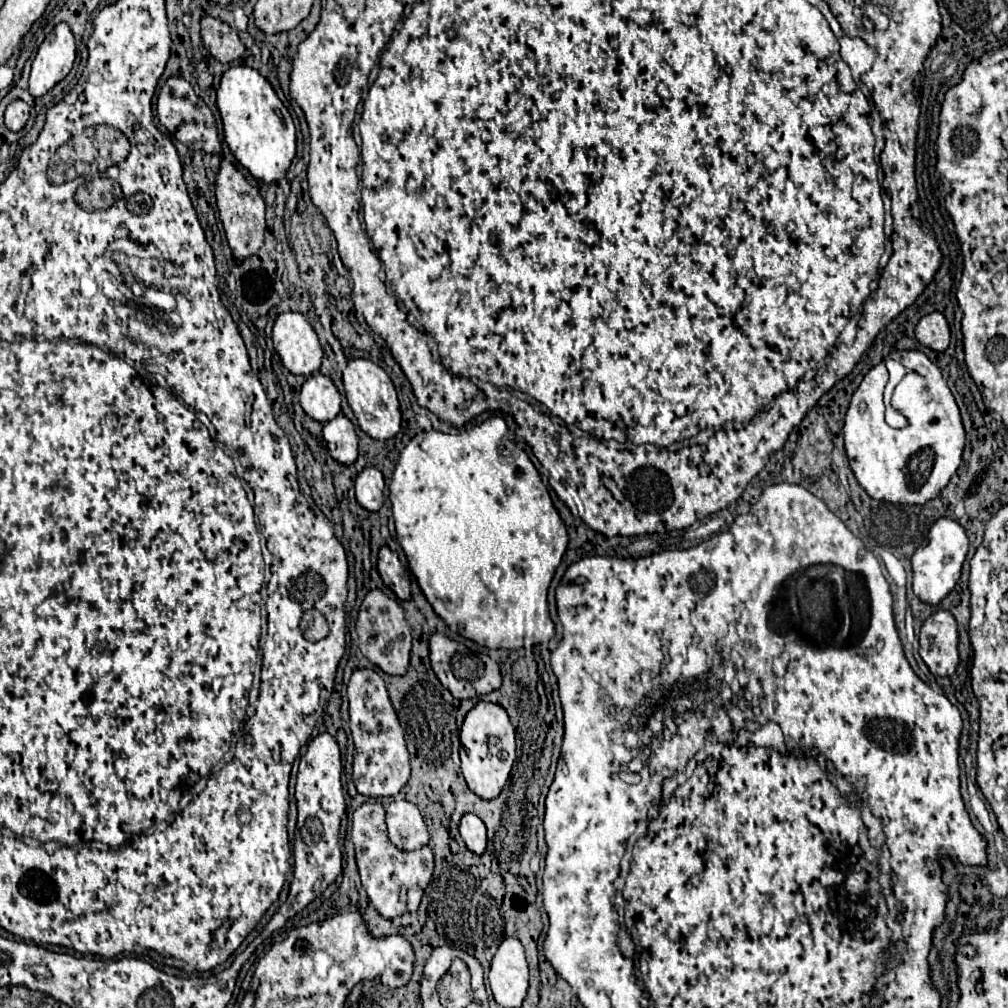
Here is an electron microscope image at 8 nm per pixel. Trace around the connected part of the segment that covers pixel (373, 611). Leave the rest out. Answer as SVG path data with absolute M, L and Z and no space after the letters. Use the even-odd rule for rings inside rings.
M380 589L370 591L360 605L360 613L356 619L356 633L358 633L358 649L370 663L380 667L388 675L406 673L406 667L410 661L412 637L404 619L404 609L394 599L390 599Z

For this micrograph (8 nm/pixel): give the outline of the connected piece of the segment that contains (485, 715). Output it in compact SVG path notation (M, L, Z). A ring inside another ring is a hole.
M478 701L466 715L464 725L460 729L460 759L462 759L462 775L468 787L484 799L494 799L510 777L512 763L516 759L516 741L514 727L508 719L508 713L498 703Z

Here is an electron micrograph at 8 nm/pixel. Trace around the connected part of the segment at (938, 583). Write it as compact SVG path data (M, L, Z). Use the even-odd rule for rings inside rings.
M946 517L938 519L930 527L928 543L920 545L912 557L914 595L928 605L938 605L956 587L966 555L968 555L968 537L964 529L960 527L960 523L954 519L946 519Z

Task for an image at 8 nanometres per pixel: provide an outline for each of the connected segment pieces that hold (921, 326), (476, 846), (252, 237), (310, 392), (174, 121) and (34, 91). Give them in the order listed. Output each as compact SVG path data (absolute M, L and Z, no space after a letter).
M942 313L922 317L916 325L916 339L932 351L944 351L950 345L950 327L946 317Z
M474 813L462 815L458 831L460 831L466 847L472 853L478 853L478 855L484 853L484 849L486 849L486 825L482 823L482 819L478 815L474 815Z
M224 161L215 182L215 196L222 227L224 227L224 233L226 233L226 239L234 257L240 261L252 257L262 247L266 233L266 205L258 189L254 189L232 163Z
M310 375L304 381L298 399L304 413L318 423L328 423L340 413L340 393L326 375Z
M180 76L168 79L162 85L160 93L158 93L158 105L156 105L156 109L158 109L160 123L180 143L184 143L189 149L191 149L191 145L196 145L198 151L220 153L220 139L218 139L218 131L216 131L216 123L214 123L212 111L208 109L208 105L200 99L186 79L180 79Z
M58 23L44 39L44 43L38 47L38 53L32 61L30 71L30 95L40 97L48 93L58 81L62 81L76 57L76 45L74 35L68 27L68 23Z

